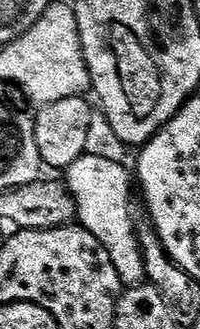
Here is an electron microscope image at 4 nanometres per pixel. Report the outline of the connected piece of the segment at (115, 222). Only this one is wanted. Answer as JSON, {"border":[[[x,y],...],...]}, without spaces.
{"border":[[[83,155],[72,163],[70,168],[65,170],[64,179],[69,185],[72,195],[77,200],[77,220],[80,225],[90,231],[104,247],[107,248],[112,257],[112,269],[121,280],[125,281],[125,286],[137,286],[143,282],[147,276],[147,267],[143,261],[142,246],[139,234],[134,234],[134,221],[130,218],[130,179],[132,183],[132,173],[125,169],[118,161],[113,161],[110,157],[90,157]]]}

